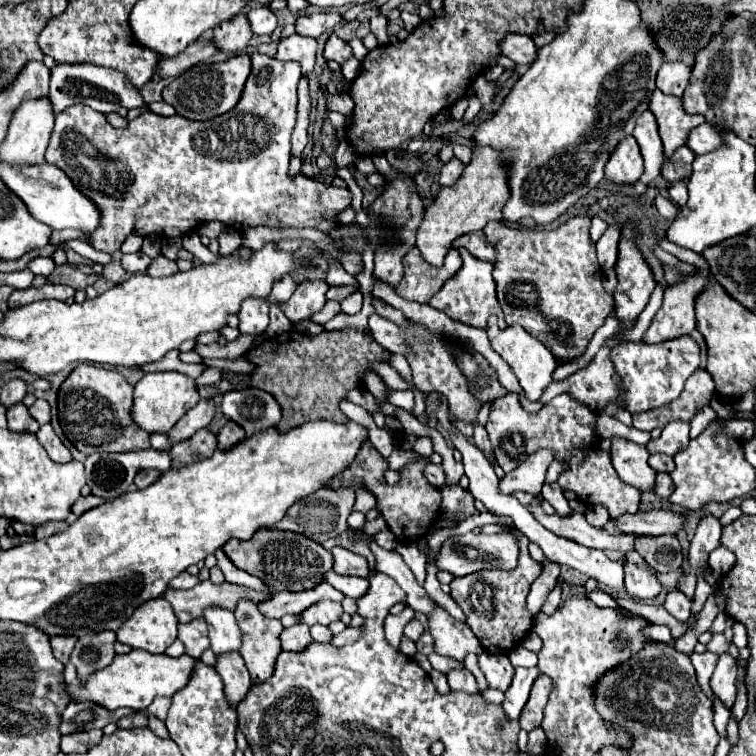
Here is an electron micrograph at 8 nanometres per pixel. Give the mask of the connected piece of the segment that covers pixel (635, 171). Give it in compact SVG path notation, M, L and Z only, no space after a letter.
M634 135L624 137L616 149L612 151L612 157L608 159L604 171L606 179L618 183L618 185L632 185L642 175L642 155L640 147L634 139Z

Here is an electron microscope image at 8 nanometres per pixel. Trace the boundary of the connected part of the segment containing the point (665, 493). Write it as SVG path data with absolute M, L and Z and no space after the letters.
M658 473L654 493L656 493L658 497L662 497L662 499L668 499L668 497L674 493L674 483L672 483L672 477L670 477L668 473Z

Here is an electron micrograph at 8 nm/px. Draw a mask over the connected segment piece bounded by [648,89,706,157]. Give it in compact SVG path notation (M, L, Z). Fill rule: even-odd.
M660 89L654 91L648 109L654 113L660 129L660 137L664 143L664 155L670 157L680 145L686 143L690 129L702 125L704 115L690 115L684 111L682 97L666 95Z

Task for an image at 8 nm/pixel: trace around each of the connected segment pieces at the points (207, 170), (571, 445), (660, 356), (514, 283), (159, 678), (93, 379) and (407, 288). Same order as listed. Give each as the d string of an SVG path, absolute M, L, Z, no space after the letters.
M252 53L252 73L246 81L246 87L242 91L242 99L238 101L238 105L224 113L218 115L210 121L190 121L184 119L180 115L172 115L172 117L162 117L156 115L152 111L142 113L140 117L136 117L134 121L128 123L126 129L116 129L106 121L106 115L96 113L92 107L86 105L72 105L68 109L64 109L58 117L56 117L56 125L54 131L50 135L50 143L48 143L48 151L46 151L46 161L60 167L72 181L74 185L84 191L84 195L92 197L92 201L96 201L98 205L102 205L102 221L100 221L100 229L96 229L96 233L88 233L88 237L92 239L92 247L106 251L106 253L114 253L120 249L120 245L124 243L124 239L132 233L132 229L138 231L138 235L166 235L166 237L182 237L188 231L188 221L222 221L227 227L234 227L238 231L244 231L248 227L256 227L256 225L266 225L266 227L276 227L276 229L286 229L286 227L316 227L316 223L320 219L328 219L332 223L334 215L340 213L344 207L350 205L350 191L348 189L336 189L336 187L296 187L296 181L288 181L288 163L290 163L291 135L296 123L296 87L298 81L302 77L300 71L300 63L296 61L276 61L276 57L268 57L262 53Z
M508 393L500 399L494 401L492 405L492 413L490 419L486 423L486 431L490 435L490 443L496 455L496 463L504 469L504 473L510 473L512 469L516 469L520 463L524 463L524 459L528 459L528 455L532 455L538 449L550 449L554 451L554 459L560 463L566 463L568 469L564 471L564 479L558 479L560 487L564 491L574 491L586 505L594 505L594 503L602 503L608 507L610 517L620 517L624 513L638 513L640 507L640 491L626 485L624 481L620 481L616 469L612 467L612 459L608 451L602 451L600 447L600 437L596 433L596 411L590 409L588 405L576 401L572 395L562 393L558 397L554 397L552 401L548 401L538 413L528 413L522 409L520 399L516 393Z
M682 335L652 345L646 345L642 341L626 341L612 349L610 357L620 377L620 399L632 415L672 403L684 391L686 379L700 367L700 347L690 335Z
M576 215L562 223L558 229L526 229L526 227L508 227L502 221L490 221L484 227L486 239L496 249L494 263L494 279L500 307L504 311L504 319L508 325L522 325L528 333L538 337L558 361L570 361L580 357L592 339L594 331L604 323L614 307L614 297L602 287L602 269L596 259L594 241L590 239L590 223L592 217Z
M132 649L126 655L116 655L112 665L104 667L100 673L92 673L92 677L86 681L86 685L80 685L76 679L76 669L72 663L66 663L64 669L64 679L66 687L72 693L74 701L92 701L98 705L104 705L108 709L118 709L118 707L132 707L136 711L146 709L154 697L172 697L176 691L184 689L188 685L194 667L198 659L182 655L178 659L168 657L168 655L152 655L148 651L136 651Z
M80 363L68 375L62 383L62 393L58 393L58 419L66 437L86 455L98 451L122 453L150 447L150 435L132 419L132 385L128 385L120 373L104 367Z
M412 247L402 261L404 261L404 277L396 285L396 293L402 299L418 303L426 303L428 297L432 297L432 293L436 293L440 285L444 285L444 281L452 277L462 265L458 249L450 249L446 253L442 267L434 267L428 261L424 261L418 247Z

